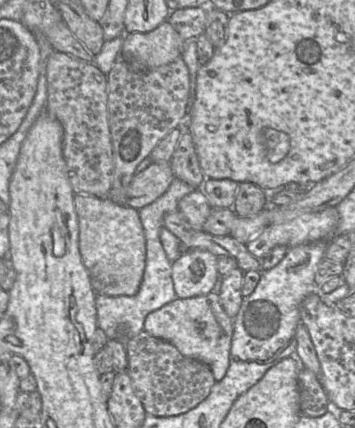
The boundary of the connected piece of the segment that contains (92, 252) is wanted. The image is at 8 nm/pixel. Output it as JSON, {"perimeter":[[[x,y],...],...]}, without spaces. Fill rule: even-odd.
{"perimeter":[[[75,194],[74,207],[79,223],[79,251],[96,293],[107,296],[134,296],[137,294],[145,269],[146,238],[139,210],[119,205],[109,198]]]}

